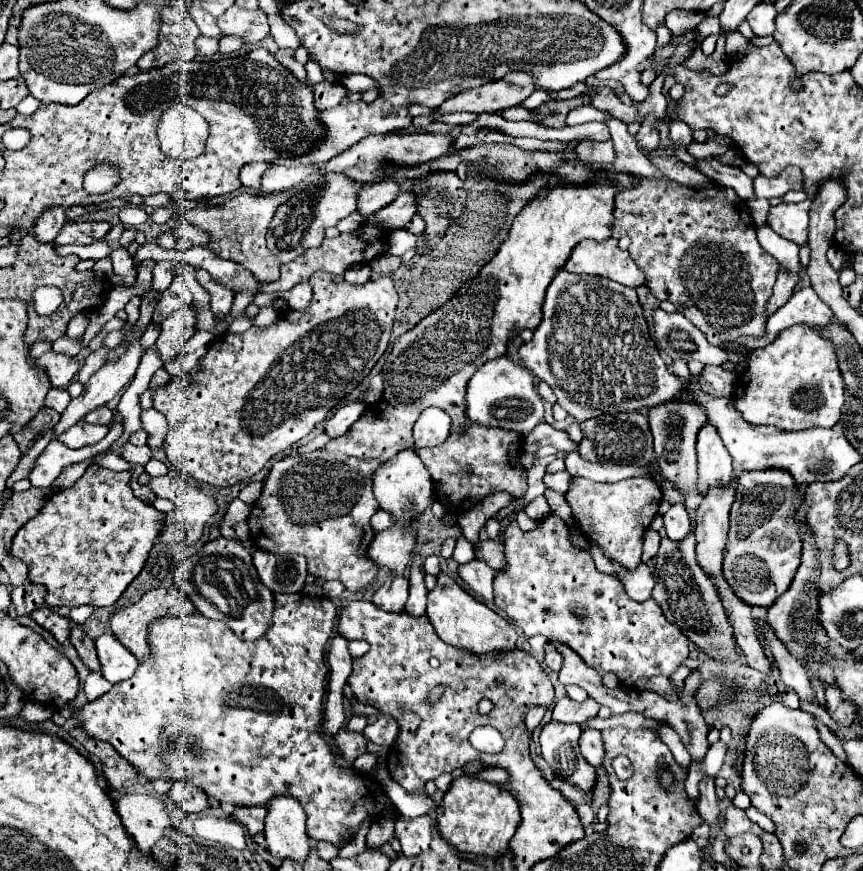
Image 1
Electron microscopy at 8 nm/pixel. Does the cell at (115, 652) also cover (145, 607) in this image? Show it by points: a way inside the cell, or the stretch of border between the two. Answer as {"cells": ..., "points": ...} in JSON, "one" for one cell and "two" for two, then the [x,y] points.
{"cells":"two","points":[[110,632],[114,633],[114,636],[116,636],[116,638],[138,659],[139,663]]}

